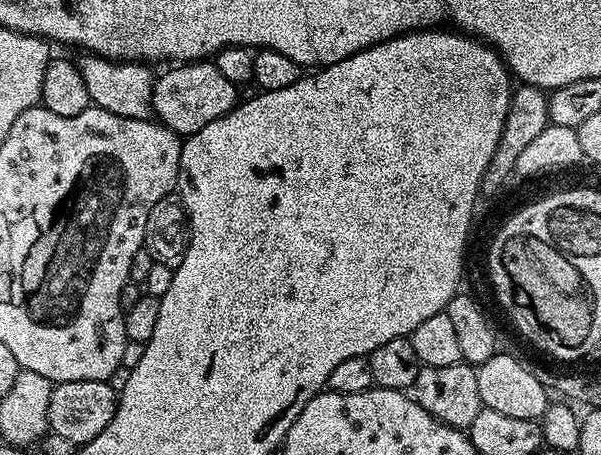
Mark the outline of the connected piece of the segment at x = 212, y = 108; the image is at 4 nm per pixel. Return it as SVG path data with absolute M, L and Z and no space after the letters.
M199 60L189 64L174 64L167 74L154 78L154 101L152 114L162 125L179 136L189 136L200 132L212 120L224 116L234 109L240 101L239 87L232 84L220 72L220 68L208 60Z

